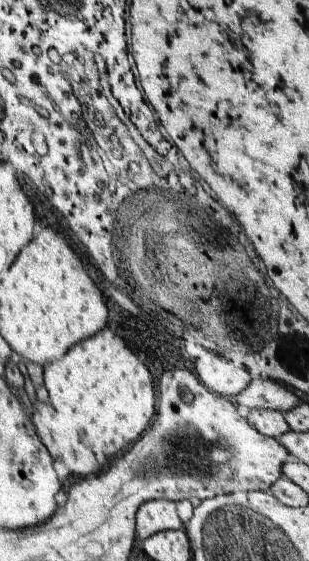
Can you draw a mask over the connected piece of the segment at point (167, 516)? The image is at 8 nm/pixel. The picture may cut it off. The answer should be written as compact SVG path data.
M166 499L149 500L142 503L136 513L136 532L138 537L145 539L154 533L165 530L184 529L175 508L175 502Z

